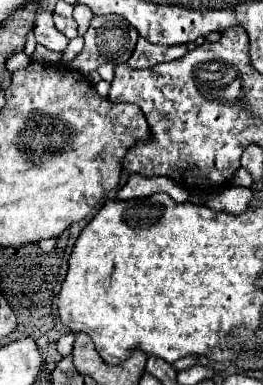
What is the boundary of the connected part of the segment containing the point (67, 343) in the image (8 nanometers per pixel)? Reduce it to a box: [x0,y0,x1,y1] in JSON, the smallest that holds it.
[57,333,75,357]

